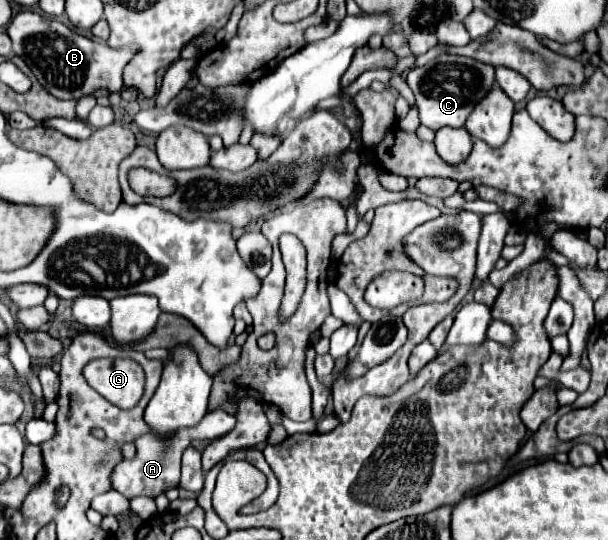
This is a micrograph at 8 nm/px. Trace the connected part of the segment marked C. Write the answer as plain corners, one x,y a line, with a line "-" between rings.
441,54
435,60
427,62
423,68
413,68
407,74
407,84
415,94
417,100
417,110
421,108
421,124
439,130
443,126
453,126
461,128
465,126
465,120
489,94
489,90
495,84
495,68
489,64
483,64
473,58
465,56
453,56
453,54

